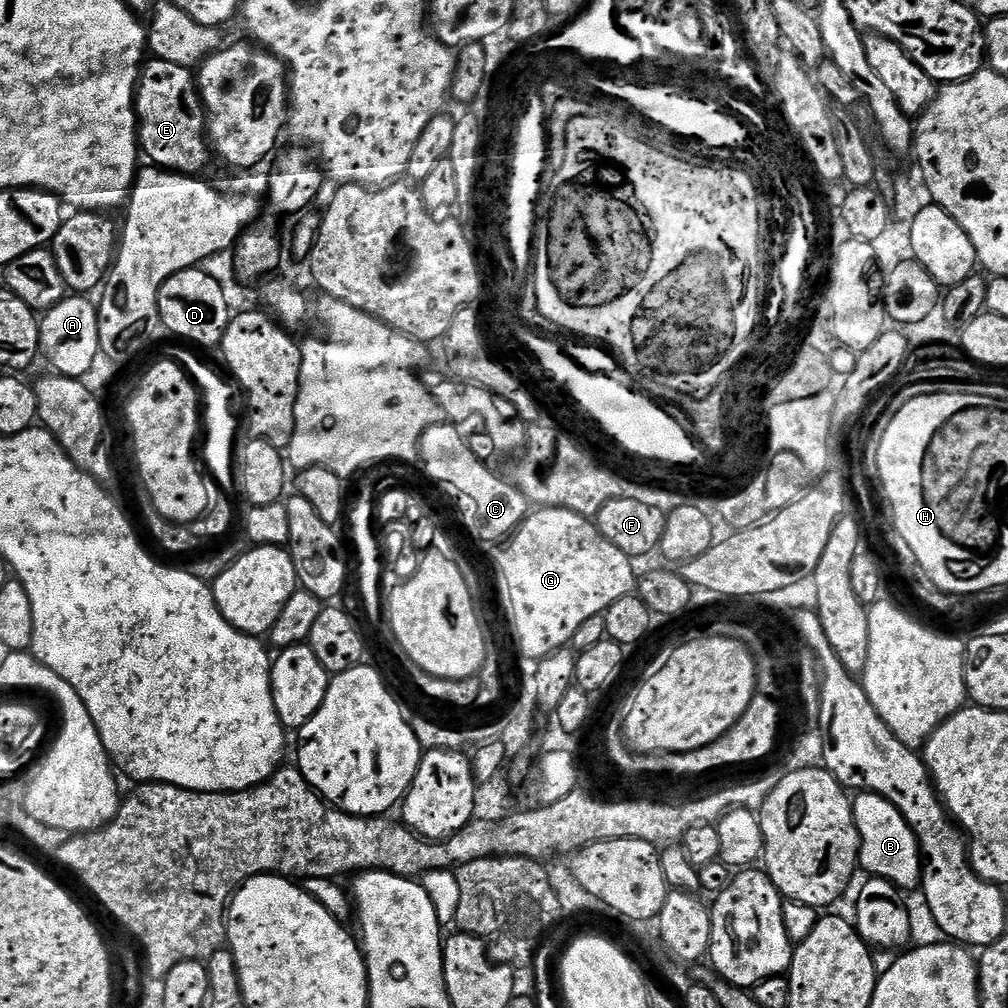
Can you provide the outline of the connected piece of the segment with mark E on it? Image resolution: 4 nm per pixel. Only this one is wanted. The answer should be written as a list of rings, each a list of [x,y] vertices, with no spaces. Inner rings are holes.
[[[149,59],[140,69],[140,81],[136,83],[136,126],[141,153],[148,156],[153,165],[185,176],[196,176],[208,164],[210,141],[208,138],[208,117],[204,114],[204,104],[200,101],[200,90],[193,69],[178,66],[174,62]]]

